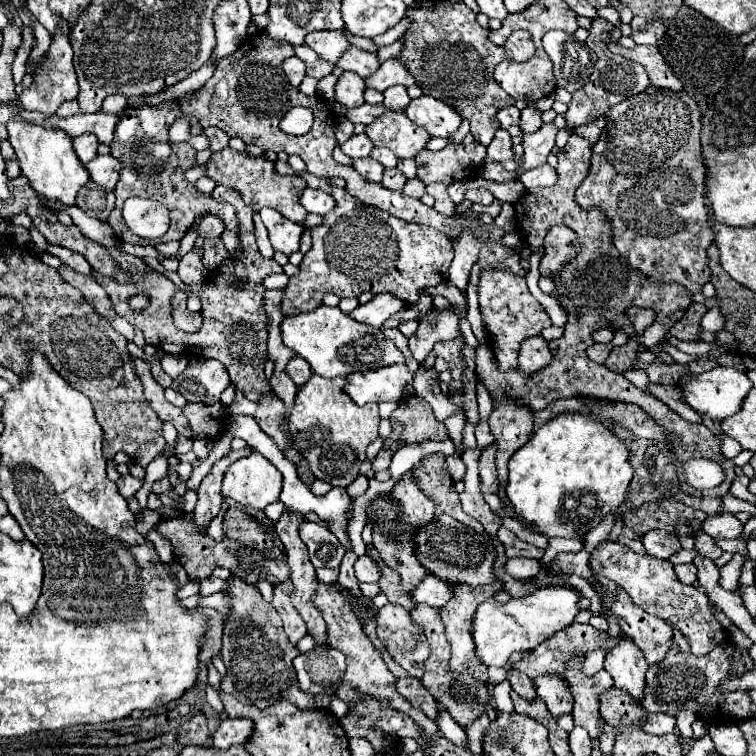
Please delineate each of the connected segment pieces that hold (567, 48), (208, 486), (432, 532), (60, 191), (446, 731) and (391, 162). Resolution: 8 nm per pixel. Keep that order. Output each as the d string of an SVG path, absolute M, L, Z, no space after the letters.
M552 31L554 35L544 37L544 51L554 63L554 77L558 87L574 93L588 83L596 55L588 51L586 43L578 43L576 37L570 37L566 31Z
M244 447L244 449L232 449L228 455L224 455L220 461L214 463L214 467L210 469L210 473L204 477L204 481L200 483L198 489L198 503L194 509L194 517L196 517L196 525L200 529L206 529L206 525L220 513L220 505L222 505L222 495L220 495L220 483L222 477L226 473L226 467L232 465L234 461L238 461L240 457L246 457L248 453L252 453L252 447Z
M442 515L430 521L430 525L422 527L416 533L416 559L420 561L420 565L424 565L424 569L428 569L430 575L442 579L448 585L466 583L476 587L476 585L496 585L496 581L500 581L494 575L496 549L492 545L492 537L478 535L476 531L452 519L450 515Z
M20 117L10 119L6 123L6 129L10 133L8 141L16 151L22 175L28 179L30 187L52 201L60 201L64 205L74 205L76 193L80 191L80 187L86 185L86 181L90 177L72 149L72 137L58 127L46 129L42 125L24 121Z
M438 703L440 707L440 721L438 721L438 727L442 731L442 735L452 741L454 745L458 747L464 747L466 745L466 737L464 737L464 729L460 729L460 725L456 725L452 721L452 717L448 717L448 711L444 711L444 707Z
M374 147L372 153L370 153L370 157L376 159L376 161L380 161L386 169L388 169L388 167L396 167L396 163L398 163L396 155L394 155L390 149L384 149L384 147Z

